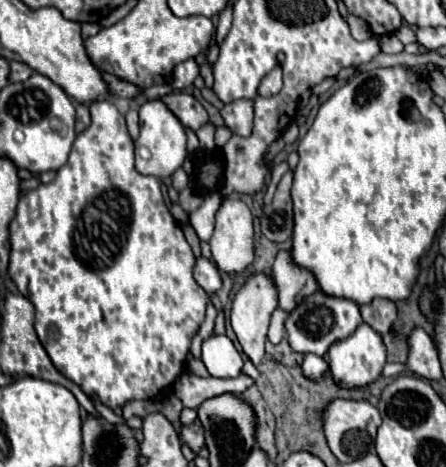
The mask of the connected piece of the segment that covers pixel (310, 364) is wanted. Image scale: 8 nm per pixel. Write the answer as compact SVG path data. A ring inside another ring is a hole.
M306 354L304 356L304 362L302 362L302 370L308 378L320 378L326 370L328 370L328 364L322 356L316 356L316 354Z

